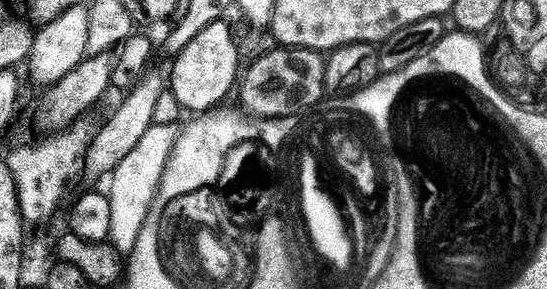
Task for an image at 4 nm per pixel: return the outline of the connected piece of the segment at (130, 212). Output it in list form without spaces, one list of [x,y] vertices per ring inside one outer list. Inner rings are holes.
[[[178,125],[151,126],[149,132],[145,132],[145,136],[141,136],[139,143],[127,153],[125,160],[121,160],[114,174],[110,175],[111,236],[109,242],[120,255],[130,255],[132,248],[137,244],[137,236],[148,214],[152,213],[156,205],[156,195],[162,184],[163,173],[180,133]]]

